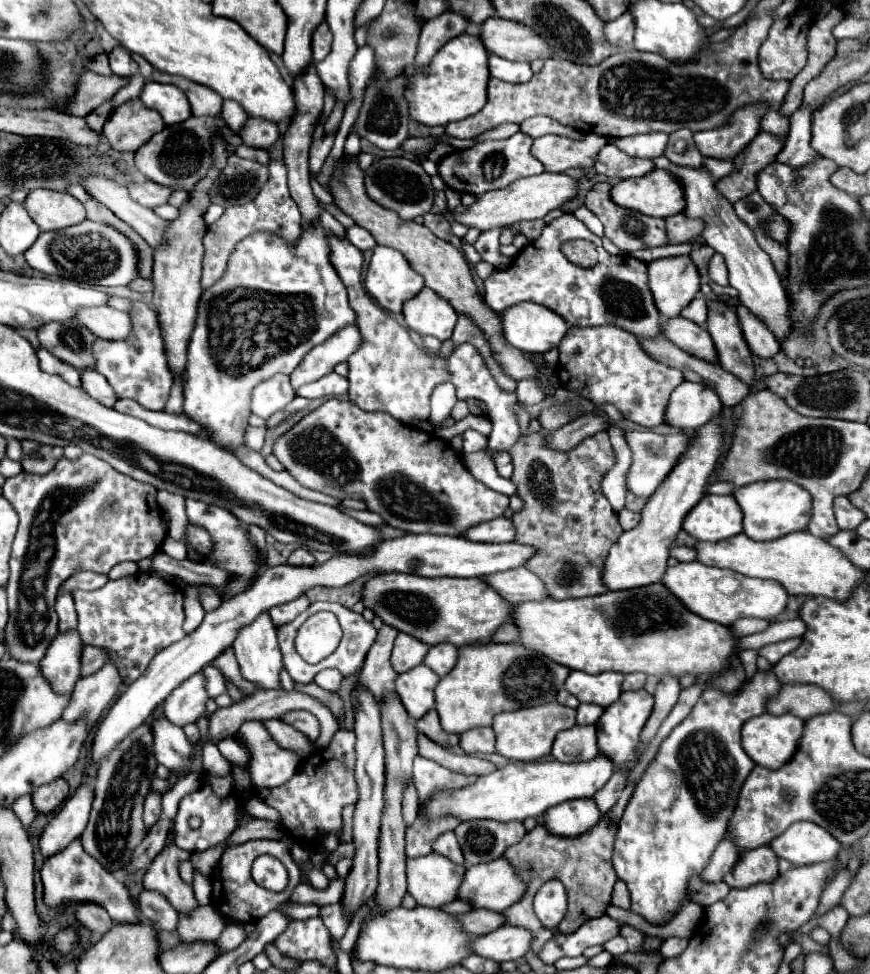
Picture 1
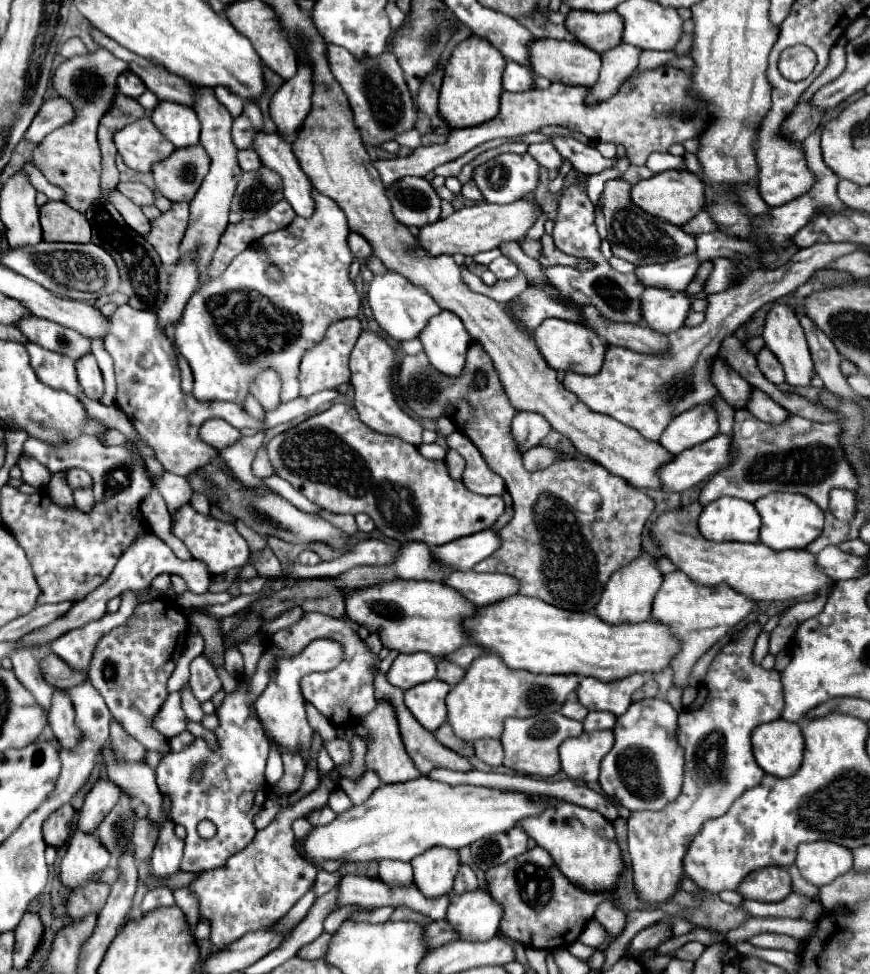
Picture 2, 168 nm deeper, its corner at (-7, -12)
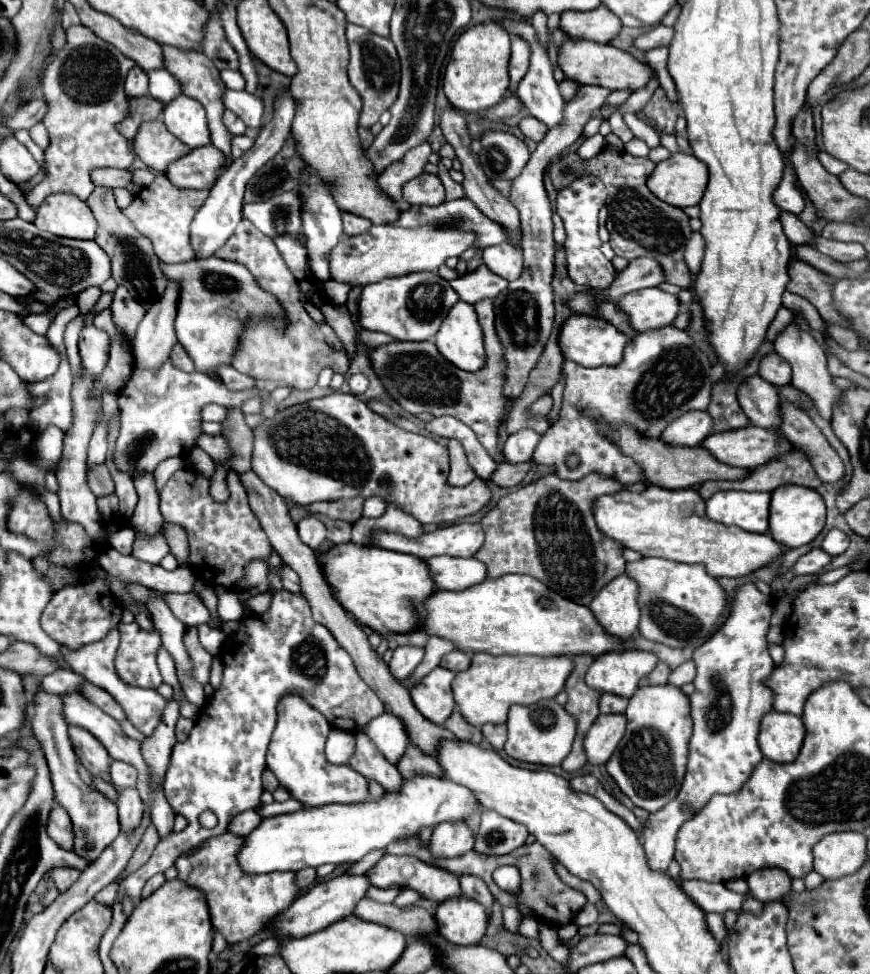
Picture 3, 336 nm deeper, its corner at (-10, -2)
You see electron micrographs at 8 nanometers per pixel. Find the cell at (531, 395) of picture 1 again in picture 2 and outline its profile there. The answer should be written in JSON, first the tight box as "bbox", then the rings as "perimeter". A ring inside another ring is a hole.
{"bbox":[511,412,551,450],"perimeter":[[[519,412],[513,418],[511,428],[513,428],[513,436],[517,436],[517,440],[521,440],[521,444],[525,444],[525,450],[537,446],[551,430],[547,420],[535,412]]]}

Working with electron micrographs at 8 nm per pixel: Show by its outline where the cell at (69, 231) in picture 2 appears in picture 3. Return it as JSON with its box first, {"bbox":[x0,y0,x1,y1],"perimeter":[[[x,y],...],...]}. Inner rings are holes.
{"bbox":[34,194,96,240],"perimeter":[[[52,194],[36,208],[34,224],[54,236],[94,240],[96,220],[88,204],[72,194]]]}

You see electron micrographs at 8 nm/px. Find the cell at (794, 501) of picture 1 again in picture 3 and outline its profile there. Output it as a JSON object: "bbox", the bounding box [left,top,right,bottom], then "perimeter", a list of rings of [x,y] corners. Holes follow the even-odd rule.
{"bbox":[770,486,826,548],"perimeter":[[[780,486],[772,492],[770,502],[770,532],[772,538],[788,548],[810,544],[826,524],[826,506],[816,490],[804,486]]]}

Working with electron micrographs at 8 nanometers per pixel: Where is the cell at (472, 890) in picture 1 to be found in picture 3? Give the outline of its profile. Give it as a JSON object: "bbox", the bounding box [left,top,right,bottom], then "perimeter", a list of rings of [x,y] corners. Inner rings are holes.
{"bbox":[434,896,488,946],"perimeter":[[[462,896],[440,904],[434,918],[438,924],[438,934],[444,940],[448,940],[452,944],[462,944],[462,946],[478,944],[486,932],[486,926],[488,926],[488,920],[484,918],[484,908],[478,902],[472,902],[470,898],[462,898]]]}

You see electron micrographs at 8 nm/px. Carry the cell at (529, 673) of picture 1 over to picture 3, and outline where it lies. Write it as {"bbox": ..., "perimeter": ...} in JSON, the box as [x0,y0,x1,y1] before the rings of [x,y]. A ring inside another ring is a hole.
{"bbox":[452,652,572,724],"perimeter":[[[480,652],[472,656],[468,670],[456,674],[452,690],[460,712],[470,724],[500,724],[506,722],[512,704],[534,704],[544,698],[554,698],[564,688],[568,672],[572,672],[570,656],[490,656]]]}

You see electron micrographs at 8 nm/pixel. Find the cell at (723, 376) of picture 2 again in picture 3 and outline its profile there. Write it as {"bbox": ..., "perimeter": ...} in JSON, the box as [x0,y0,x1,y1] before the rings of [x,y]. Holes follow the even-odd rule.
{"bbox":[738,376,780,428],"perimeter":[[[760,376],[748,378],[738,390],[738,402],[744,414],[750,418],[754,426],[760,428],[780,428],[780,396],[776,386],[768,384]]]}

